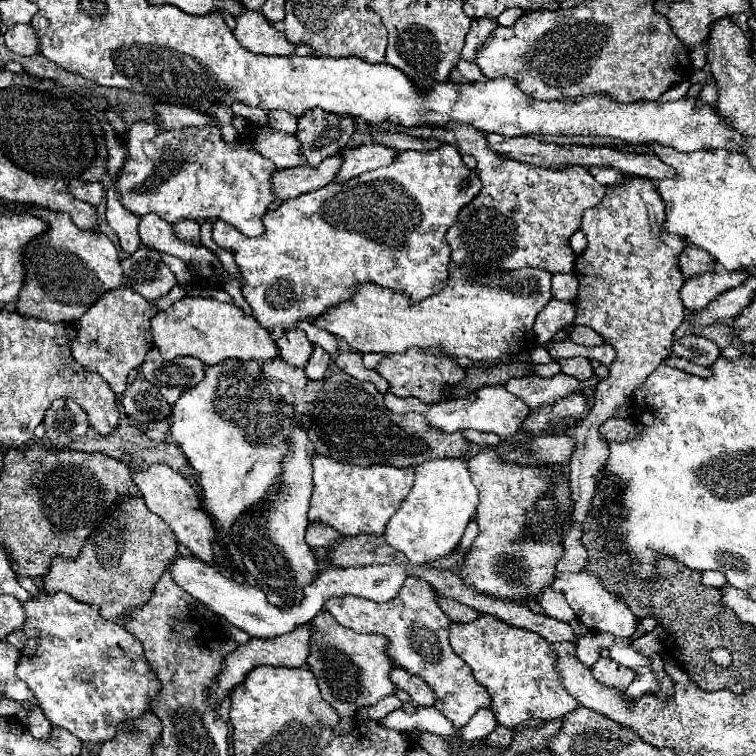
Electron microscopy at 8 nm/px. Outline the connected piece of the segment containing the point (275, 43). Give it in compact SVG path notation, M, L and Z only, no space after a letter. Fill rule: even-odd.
M245 10L243 14L235 16L235 38L253 54L277 54L289 56L295 54L295 46L291 46L281 30L275 24L267 22L261 12Z

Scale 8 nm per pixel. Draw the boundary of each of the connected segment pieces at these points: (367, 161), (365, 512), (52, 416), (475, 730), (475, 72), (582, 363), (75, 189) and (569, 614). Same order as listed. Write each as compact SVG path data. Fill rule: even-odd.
M361 144L351 150L341 150L341 170L335 176L335 182L347 182L367 170L387 166L395 160L395 150L379 144Z
M315 454L313 458L313 498L309 520L319 520L333 526L339 534L375 534L381 536L389 518L395 514L403 498L411 492L413 470L395 466L353 466L333 462L329 456Z
M61 398L61 400L55 400L51 408L45 412L43 426L51 448L63 450L69 442L75 442L87 436L89 422L87 422L85 410L79 404Z
M479 710L459 734L465 738L465 742L473 742L477 738L489 736L495 728L497 728L495 716L489 710Z
M461 60L461 62L457 64L457 70L461 72L461 76L463 76L467 82L479 82L479 80L483 80L483 72L481 72L481 68L479 68L477 64L469 64L469 62Z
M571 358L571 360L559 360L561 364L561 372L579 378L579 380L587 380L593 376L593 366L591 362L587 362L587 358Z
M75 178L67 184L67 192L71 192L77 200L89 202L93 206L97 206L103 200L103 186L99 182L83 182Z
M545 592L539 600L539 604L543 606L545 614L551 616L551 618L557 618L557 620L565 620L565 622L571 622L575 620L575 612L573 608L567 604L567 600L563 598L563 594L559 592Z

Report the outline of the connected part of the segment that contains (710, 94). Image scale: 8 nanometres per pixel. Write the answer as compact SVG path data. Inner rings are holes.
M707 84L701 94L699 94L699 100L697 100L697 106L699 104L715 104L717 102L717 86L715 84Z

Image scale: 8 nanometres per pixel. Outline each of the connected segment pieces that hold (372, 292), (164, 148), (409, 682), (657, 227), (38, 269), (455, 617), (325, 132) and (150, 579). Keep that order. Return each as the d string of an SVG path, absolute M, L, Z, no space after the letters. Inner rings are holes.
M451 262L445 288L419 304L411 304L403 292L363 284L351 300L327 310L313 324L341 336L351 348L363 354L405 354L409 348L421 348L429 354L499 360L501 356L535 346L533 322L553 298L551 278L553 274L541 268L481 274L469 266Z
M141 122L135 124L135 128L127 134L127 160L121 166L117 174L117 192L121 196L121 204L141 216L141 214L157 214L167 222L177 222L181 218L193 218L193 220L207 220L207 218L221 218L241 230L245 236L259 236L263 234L261 218L267 212L269 204L275 200L269 178L275 172L275 164L271 160L263 160L263 156L255 154L251 150L251 134L255 126L247 130L247 134L241 134L241 142L235 146L223 144L219 130L195 130L195 128L183 128L183 130L159 130L157 122Z
M393 668L391 670L391 682L399 690L405 690L411 696L413 704L417 704L417 706L433 706L435 694L419 676L413 676L413 674L405 672L403 668Z
M629 176L621 184L607 186L607 192L603 200L595 208L587 208L583 212L583 226L587 238L587 248L583 254L577 256L573 276L579 280L579 292L575 298L577 316L575 324L583 324L599 332L607 344L611 344L617 352L615 362L609 366L611 374L599 382L593 394L593 406L589 418L585 418L575 430L569 430L567 434L575 438L577 448L573 458L569 460L569 480L573 488L573 514L571 514L571 530L563 538L565 554L557 562L557 574L561 572L581 572L587 562L587 550L581 546L581 524L585 516L591 510L591 498L597 488L597 476L603 472L603 466L609 458L609 446L599 438L599 426L615 416L617 410L629 408L633 404L633 394L639 384L647 380L647 376L673 354L673 330L683 322L685 318L685 306L679 298L679 288L683 286L683 274L679 270L679 256L685 248L685 238L679 234L671 234L663 230L665 222L665 206L663 198L659 196L659 190L655 190L655 184L641 176Z
M5 204L5 212L33 214L47 224L47 234L33 238L23 252L25 284L15 302L19 314L49 322L75 322L91 308L91 304L97 302L101 294L119 288L125 282L117 250L105 234L81 230L75 226L69 214L51 212L41 206Z
M437 596L437 604L439 608L443 608L443 612L453 620L453 622L471 622L475 618L479 618L479 610L471 608L471 606L463 606L461 602L455 602L453 598L443 598Z
M311 110L299 118L295 136L301 142L301 154L307 166L319 166L325 158L331 158L339 148L343 148L349 142L349 136L353 136L353 132L355 132L355 122L351 116L335 116L323 110Z
M123 498L119 502L119 506L115 506L111 510L111 514L107 514L97 524L97 528L91 532L79 558L75 558L75 560L57 558L57 562L53 562L49 574L45 576L45 590L49 594L67 592L79 602L95 604L101 608L103 618L119 622L123 618L123 614L127 614L127 610L143 608L151 600L155 582L161 578L163 570L171 564L171 560L177 558L175 554L179 554L179 552L177 552L177 540L175 540L173 530L145 506L143 498Z

